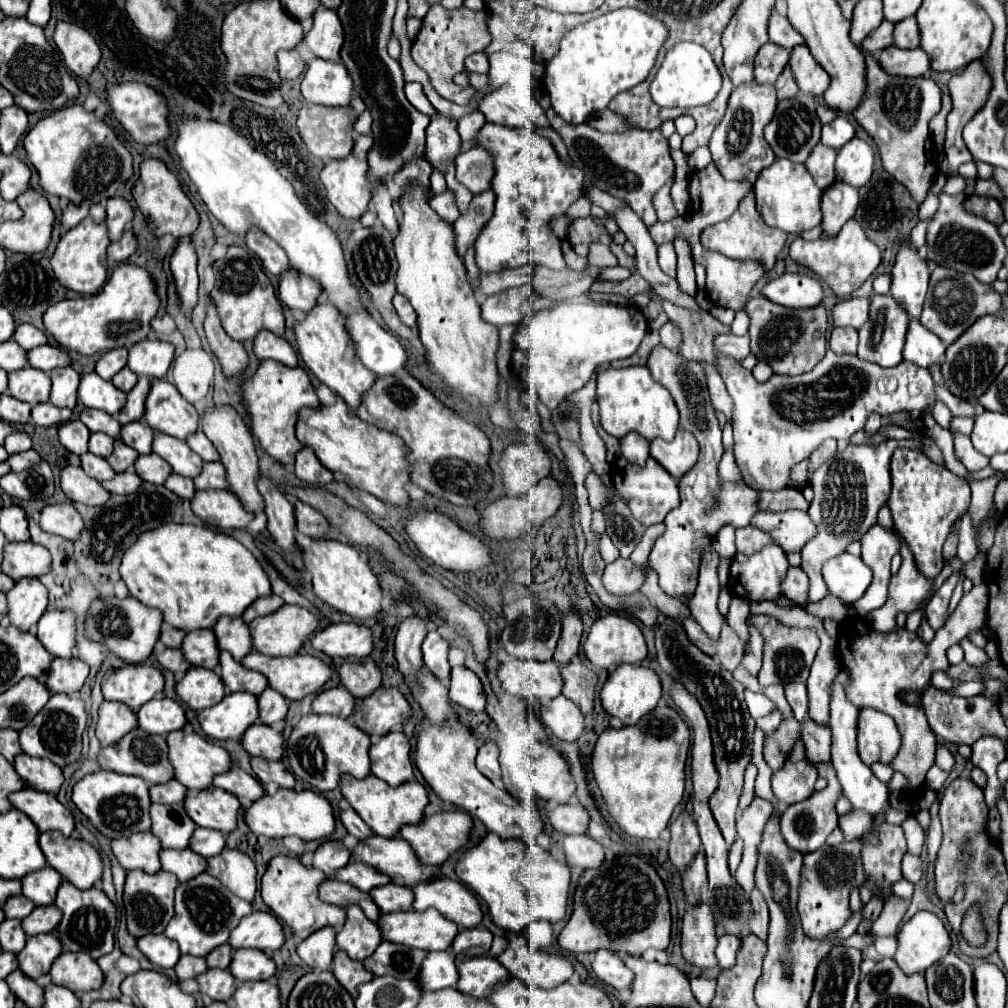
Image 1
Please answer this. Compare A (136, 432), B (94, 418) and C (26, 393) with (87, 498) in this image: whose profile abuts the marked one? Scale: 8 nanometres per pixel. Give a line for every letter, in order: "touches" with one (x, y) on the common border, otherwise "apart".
A: apart
B: apart
C: apart

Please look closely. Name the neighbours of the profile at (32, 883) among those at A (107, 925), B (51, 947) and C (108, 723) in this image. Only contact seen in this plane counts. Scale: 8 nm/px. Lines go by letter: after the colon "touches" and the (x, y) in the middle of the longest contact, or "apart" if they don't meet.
A: touches (57, 891)
B: apart
C: apart

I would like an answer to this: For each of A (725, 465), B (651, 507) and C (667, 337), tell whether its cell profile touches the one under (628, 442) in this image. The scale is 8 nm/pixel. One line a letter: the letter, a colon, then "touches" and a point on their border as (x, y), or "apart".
A: apart
B: touches (635, 463)
C: apart

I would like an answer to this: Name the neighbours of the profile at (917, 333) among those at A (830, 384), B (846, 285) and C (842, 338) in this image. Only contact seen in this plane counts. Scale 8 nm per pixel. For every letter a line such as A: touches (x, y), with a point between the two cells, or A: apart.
A: touches (915, 364)
B: apart
C: apart

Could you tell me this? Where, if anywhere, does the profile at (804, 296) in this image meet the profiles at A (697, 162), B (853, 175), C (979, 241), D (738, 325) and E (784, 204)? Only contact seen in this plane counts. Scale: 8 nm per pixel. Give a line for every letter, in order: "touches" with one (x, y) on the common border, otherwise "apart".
A: apart
B: apart
C: apart
D: apart
E: apart

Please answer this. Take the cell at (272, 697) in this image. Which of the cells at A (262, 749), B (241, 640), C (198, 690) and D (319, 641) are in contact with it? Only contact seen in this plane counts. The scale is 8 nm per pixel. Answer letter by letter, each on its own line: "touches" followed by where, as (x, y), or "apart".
A: touches (265, 723)
B: apart
C: apart
D: apart

